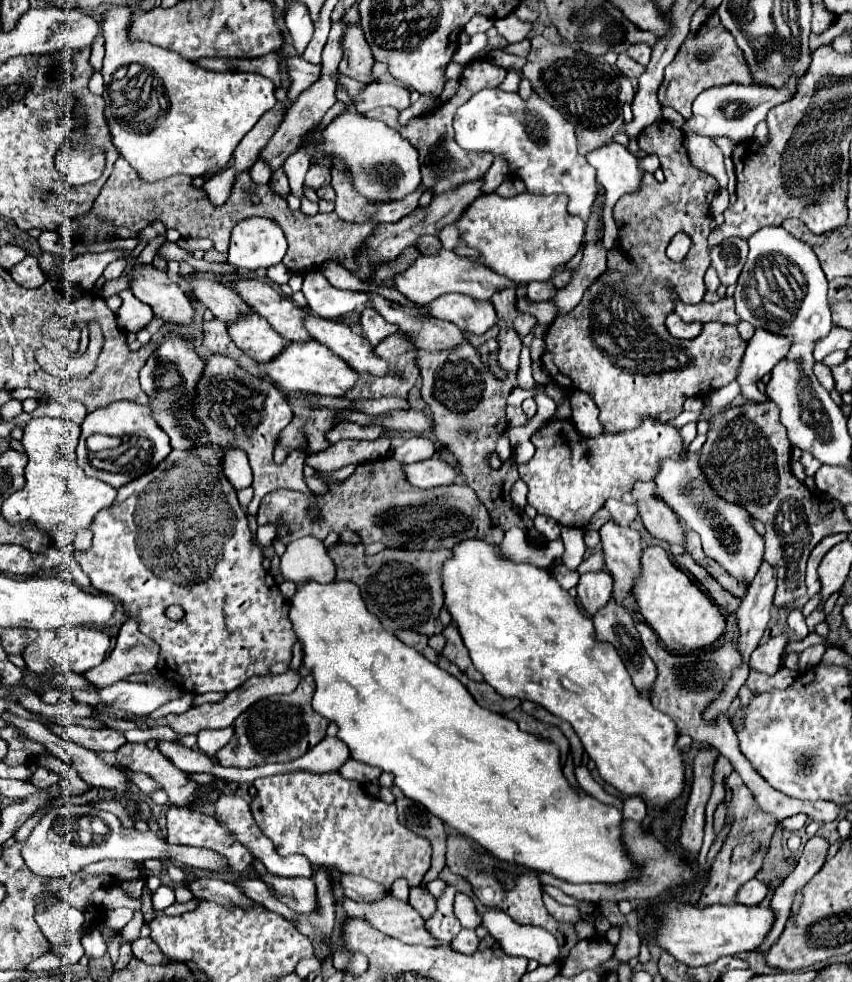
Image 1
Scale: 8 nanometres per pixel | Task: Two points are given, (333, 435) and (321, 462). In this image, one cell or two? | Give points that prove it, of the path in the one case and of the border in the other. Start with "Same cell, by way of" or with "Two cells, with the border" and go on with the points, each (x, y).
Two cells, with the border (330, 445), (336, 444), (337, 442), (340, 442), (344, 439), (373, 441), (384, 435)

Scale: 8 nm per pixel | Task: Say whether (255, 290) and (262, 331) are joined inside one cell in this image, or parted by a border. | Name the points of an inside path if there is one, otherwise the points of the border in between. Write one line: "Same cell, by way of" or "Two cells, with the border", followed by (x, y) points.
Two cells, with the border (252, 313), (265, 318), (283, 338), (290, 340), (290, 342)

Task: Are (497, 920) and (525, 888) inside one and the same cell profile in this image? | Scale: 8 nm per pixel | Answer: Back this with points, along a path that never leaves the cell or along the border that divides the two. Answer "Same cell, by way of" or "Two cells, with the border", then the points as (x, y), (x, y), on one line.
Two cells, with the border (487, 909), (503, 910), (517, 924), (538, 926), (547, 930), (547, 932), (557, 935), (556, 939), (560, 948), (560, 963)

